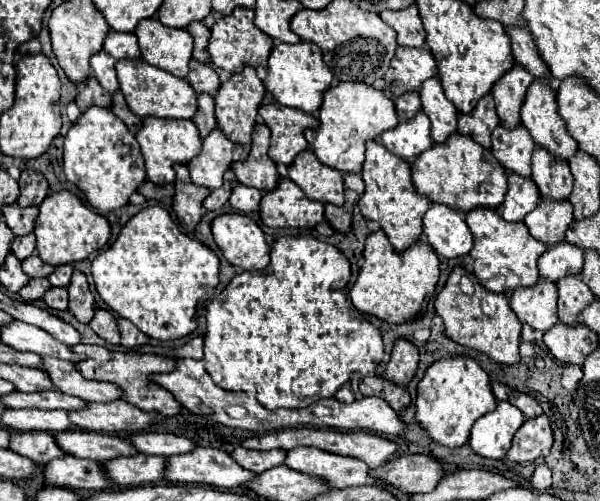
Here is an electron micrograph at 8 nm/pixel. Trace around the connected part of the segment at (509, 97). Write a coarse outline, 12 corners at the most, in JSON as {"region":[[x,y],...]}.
{"region":[[514,62],[492,88],[498,116],[510,128],[532,72]]}

